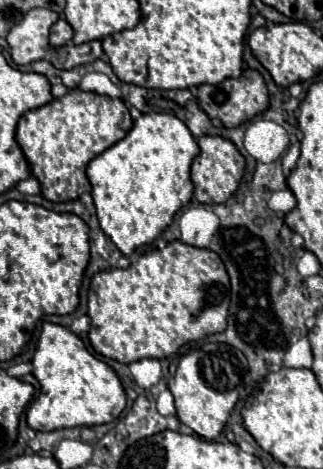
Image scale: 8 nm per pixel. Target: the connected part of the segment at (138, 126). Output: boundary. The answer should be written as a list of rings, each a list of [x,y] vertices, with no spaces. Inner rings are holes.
[[[152,112],[134,120],[132,130],[120,142],[88,164],[86,174],[92,184],[100,228],[124,256],[152,242],[172,224],[174,214],[190,202],[194,192],[190,164],[198,154],[200,148],[180,118]]]

